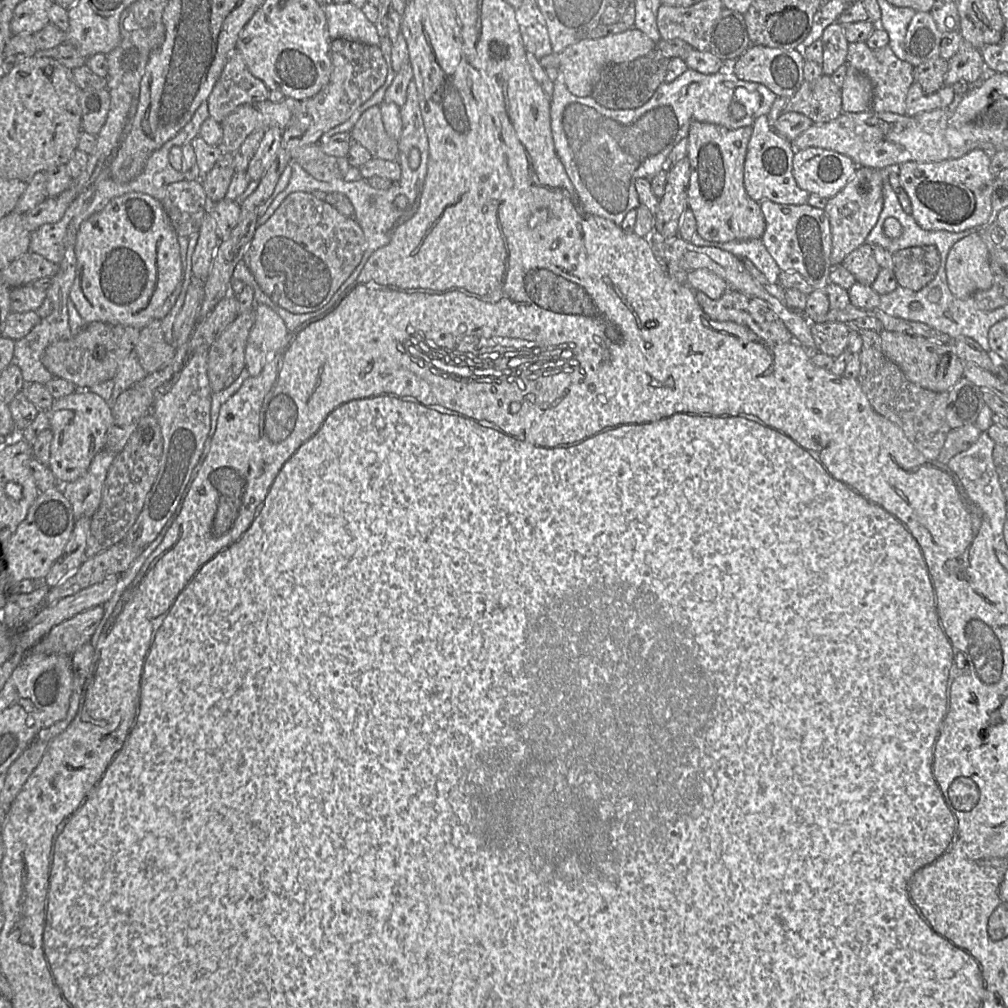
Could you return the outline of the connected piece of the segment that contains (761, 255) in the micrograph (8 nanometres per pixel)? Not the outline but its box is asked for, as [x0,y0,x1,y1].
[691,234,781,284]

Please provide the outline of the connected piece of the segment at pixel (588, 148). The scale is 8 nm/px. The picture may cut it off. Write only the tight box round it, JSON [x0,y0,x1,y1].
[550,66,777,225]

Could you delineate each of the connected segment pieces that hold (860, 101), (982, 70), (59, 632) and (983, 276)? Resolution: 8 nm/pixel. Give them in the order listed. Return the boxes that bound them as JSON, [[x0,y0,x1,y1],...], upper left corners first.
[[841,66,872,113],[945,41,986,86],[28,606,104,655],[946,232,991,299]]

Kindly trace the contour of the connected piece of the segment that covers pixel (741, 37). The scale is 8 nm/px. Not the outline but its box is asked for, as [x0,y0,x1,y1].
[709,8,751,64]

